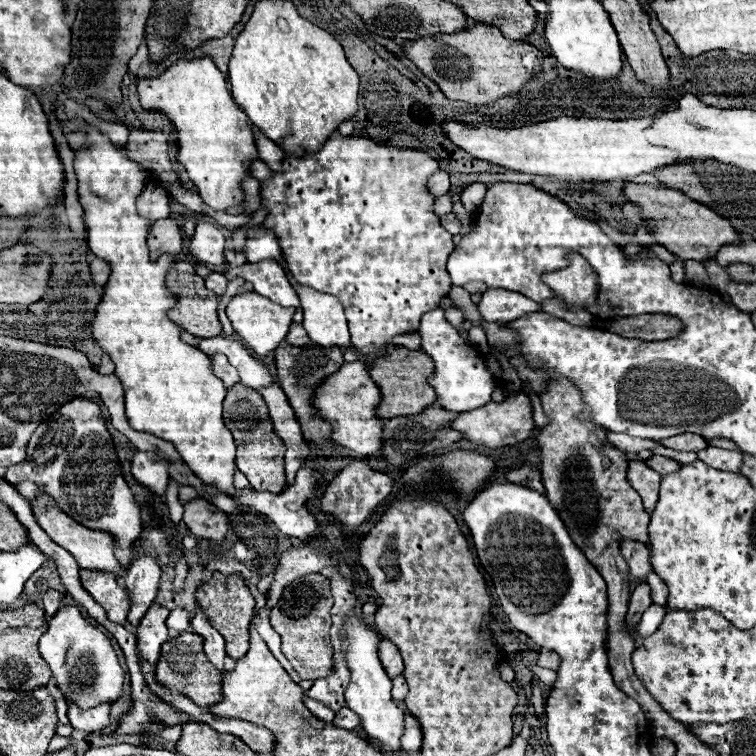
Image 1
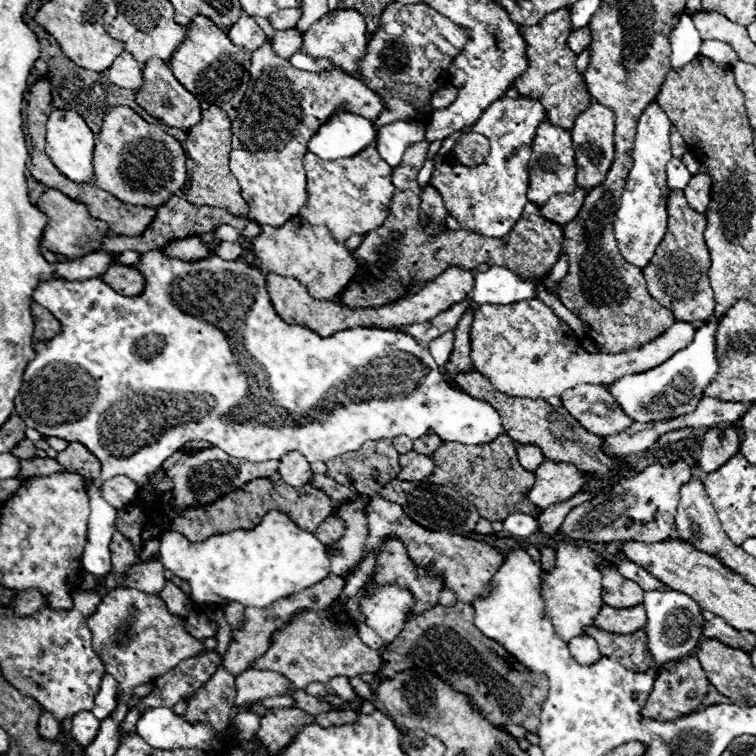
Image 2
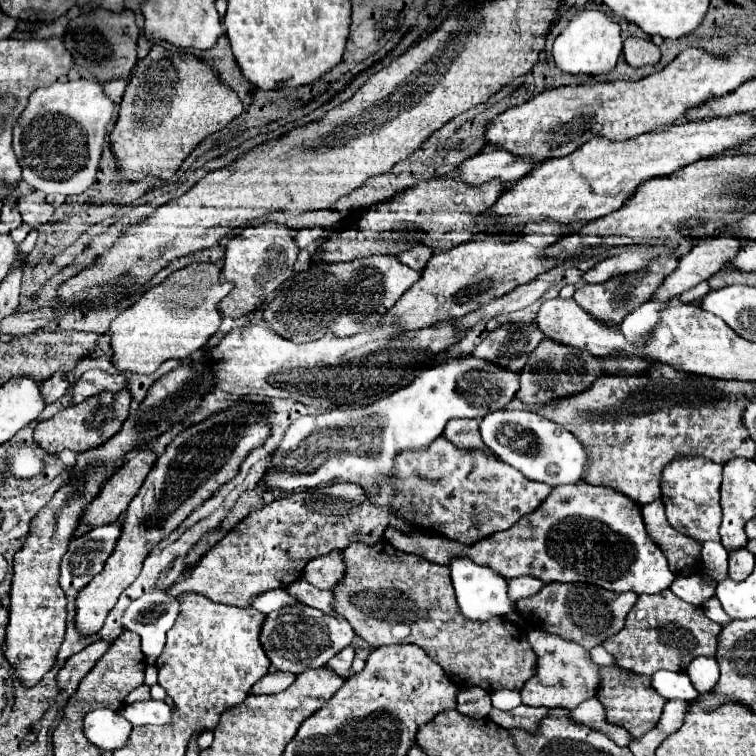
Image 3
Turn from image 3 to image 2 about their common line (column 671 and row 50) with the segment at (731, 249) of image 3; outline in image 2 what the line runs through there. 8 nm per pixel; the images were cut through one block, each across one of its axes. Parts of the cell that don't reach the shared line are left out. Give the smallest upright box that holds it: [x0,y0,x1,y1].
[272,28,302,58]

